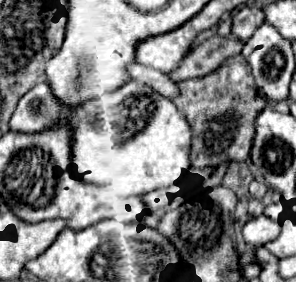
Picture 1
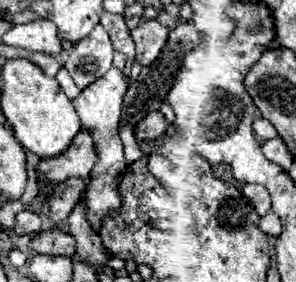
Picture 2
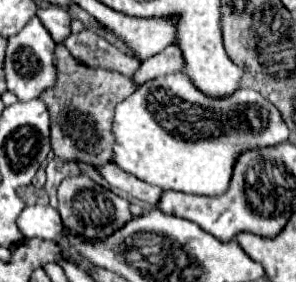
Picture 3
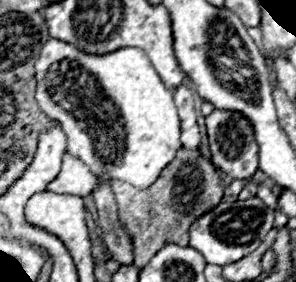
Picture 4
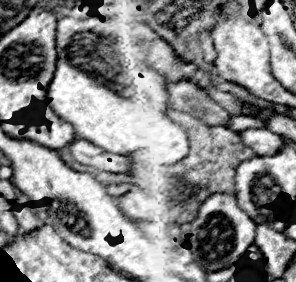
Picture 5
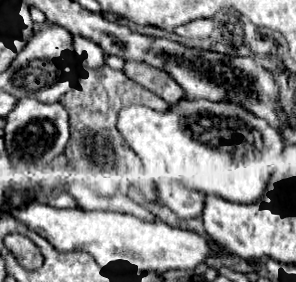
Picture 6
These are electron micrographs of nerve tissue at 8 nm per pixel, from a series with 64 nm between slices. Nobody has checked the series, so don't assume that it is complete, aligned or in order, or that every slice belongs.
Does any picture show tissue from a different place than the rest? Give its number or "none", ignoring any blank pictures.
2

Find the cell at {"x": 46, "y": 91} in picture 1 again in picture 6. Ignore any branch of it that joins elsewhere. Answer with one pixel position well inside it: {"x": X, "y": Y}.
{"x": 211, "y": 150}

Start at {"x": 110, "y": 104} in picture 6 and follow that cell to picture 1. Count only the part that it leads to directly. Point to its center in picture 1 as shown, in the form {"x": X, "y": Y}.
{"x": 221, "y": 108}

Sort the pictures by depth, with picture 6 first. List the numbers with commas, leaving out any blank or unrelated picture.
6, 5, 4, 3, 1

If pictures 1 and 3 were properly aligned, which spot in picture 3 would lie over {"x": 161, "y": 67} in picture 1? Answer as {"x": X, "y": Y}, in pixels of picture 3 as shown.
{"x": 134, "y": 59}

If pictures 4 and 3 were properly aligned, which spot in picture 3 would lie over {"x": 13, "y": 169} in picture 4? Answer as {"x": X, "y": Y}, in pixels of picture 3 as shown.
{"x": 221, "y": 24}

